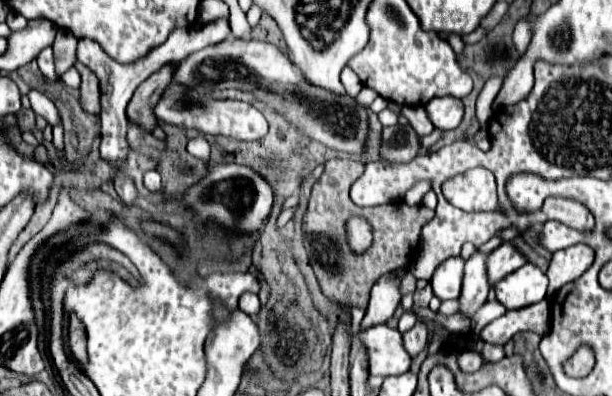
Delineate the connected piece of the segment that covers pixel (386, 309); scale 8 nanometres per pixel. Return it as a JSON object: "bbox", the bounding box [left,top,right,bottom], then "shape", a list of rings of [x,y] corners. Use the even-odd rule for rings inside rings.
{"bbox":[362,270,406,330],"shape":[[[396,270],[396,272],[390,272],[386,276],[382,276],[374,288],[372,288],[372,294],[370,294],[370,304],[368,304],[368,310],[366,310],[366,316],[362,320],[362,330],[364,328],[370,328],[370,326],[376,326],[376,324],[382,324],[386,322],[394,310],[398,308],[400,304],[400,278],[404,276],[406,272],[404,270]]]}

